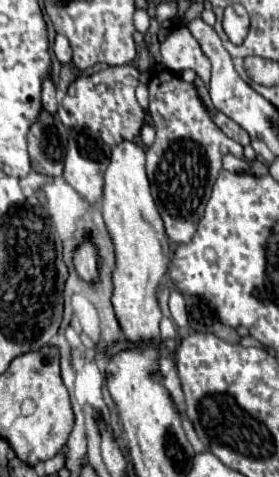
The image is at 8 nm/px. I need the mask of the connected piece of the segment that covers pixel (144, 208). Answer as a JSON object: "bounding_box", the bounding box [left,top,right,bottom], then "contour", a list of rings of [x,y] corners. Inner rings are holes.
{"bounding_box":[102,141,170,341],"contour":[[[122,141],[112,147],[110,163],[104,173],[102,213],[116,251],[112,305],[120,327],[130,341],[160,341],[158,325],[162,311],[156,301],[156,287],[168,269],[170,245],[164,233],[164,223],[150,195],[144,157],[144,147],[136,141]]]}

